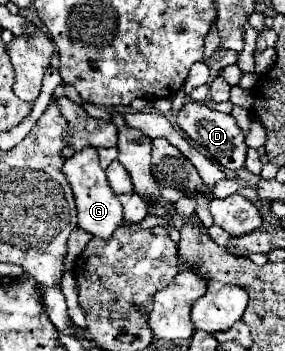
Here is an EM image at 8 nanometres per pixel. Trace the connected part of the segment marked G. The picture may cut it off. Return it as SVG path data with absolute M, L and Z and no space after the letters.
M88 147L88 149L82 149L82 151L74 153L72 157L68 157L64 161L64 175L74 191L76 209L78 209L78 227L94 237L110 239L112 233L124 223L124 209L108 185L106 173L98 165L96 149Z

